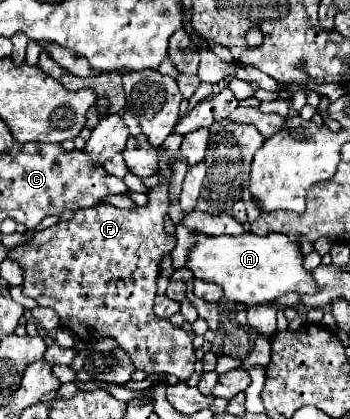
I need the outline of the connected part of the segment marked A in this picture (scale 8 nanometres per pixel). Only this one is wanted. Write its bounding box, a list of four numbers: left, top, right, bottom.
[188,233,320,305]

